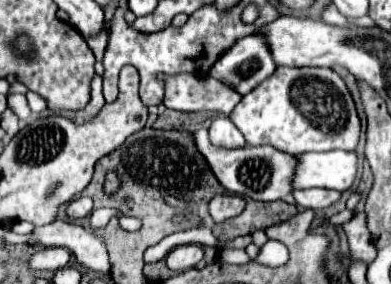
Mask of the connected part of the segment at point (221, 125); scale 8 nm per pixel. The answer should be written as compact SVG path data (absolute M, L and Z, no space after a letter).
M217 117L217 119L213 119L211 127L209 127L209 137L211 137L213 145L227 147L227 149L245 145L243 135L239 133L239 129L233 125L233 121L229 117Z

